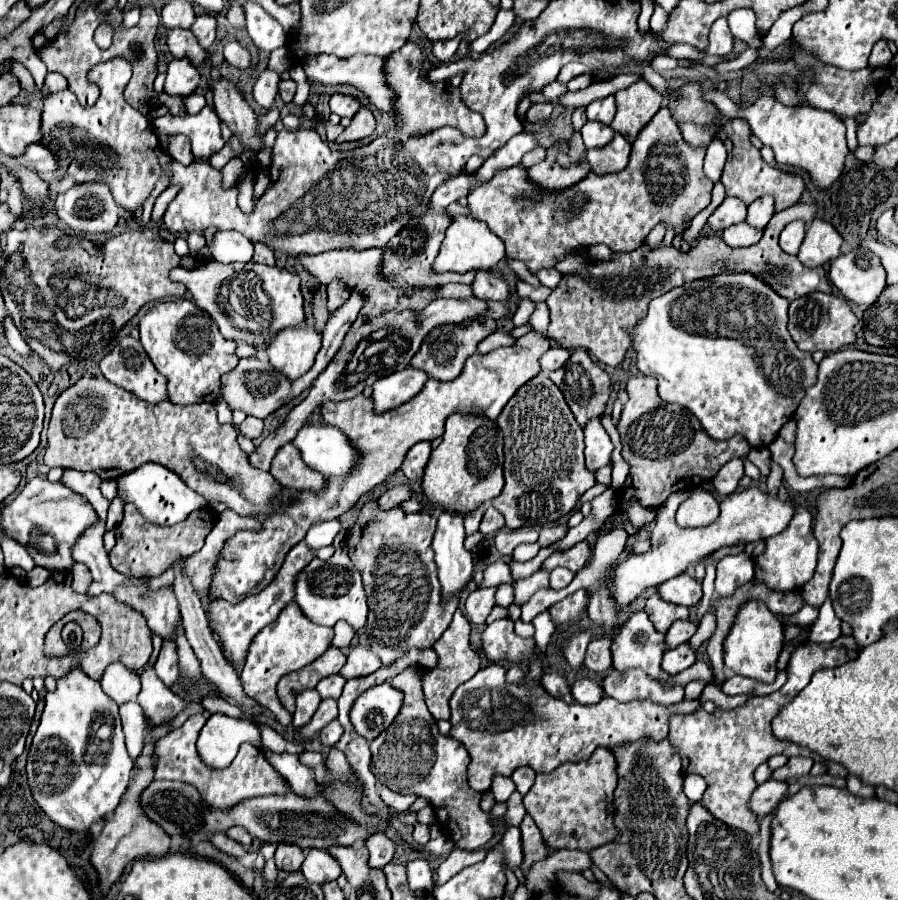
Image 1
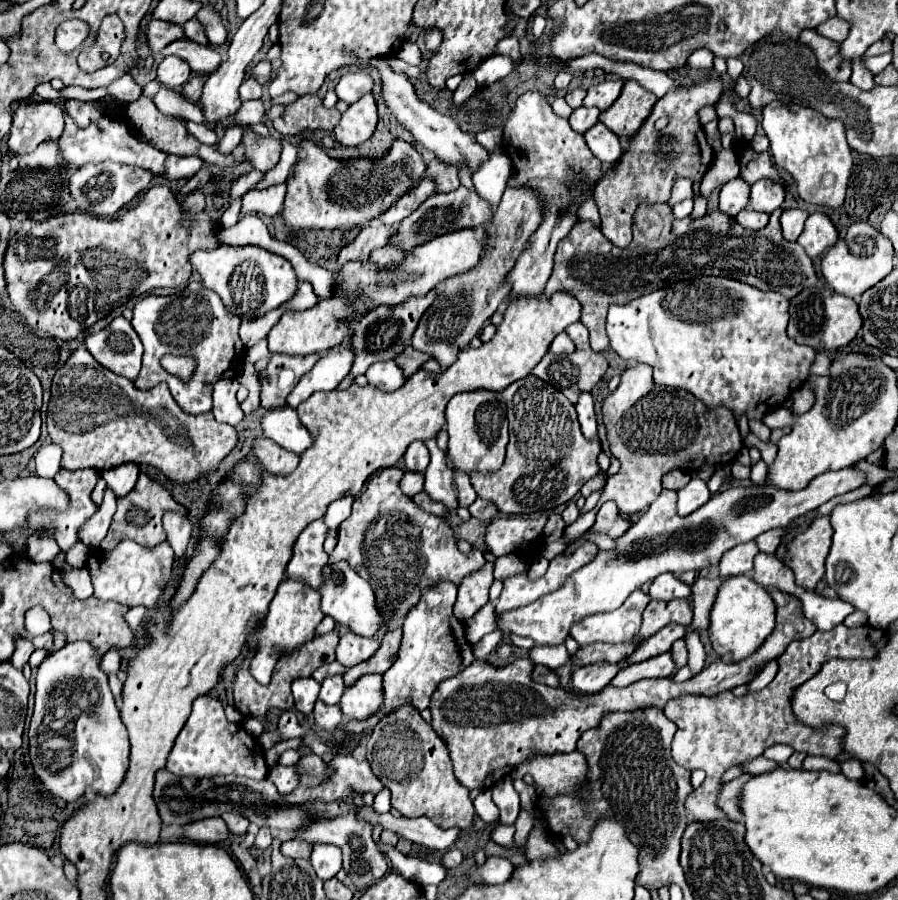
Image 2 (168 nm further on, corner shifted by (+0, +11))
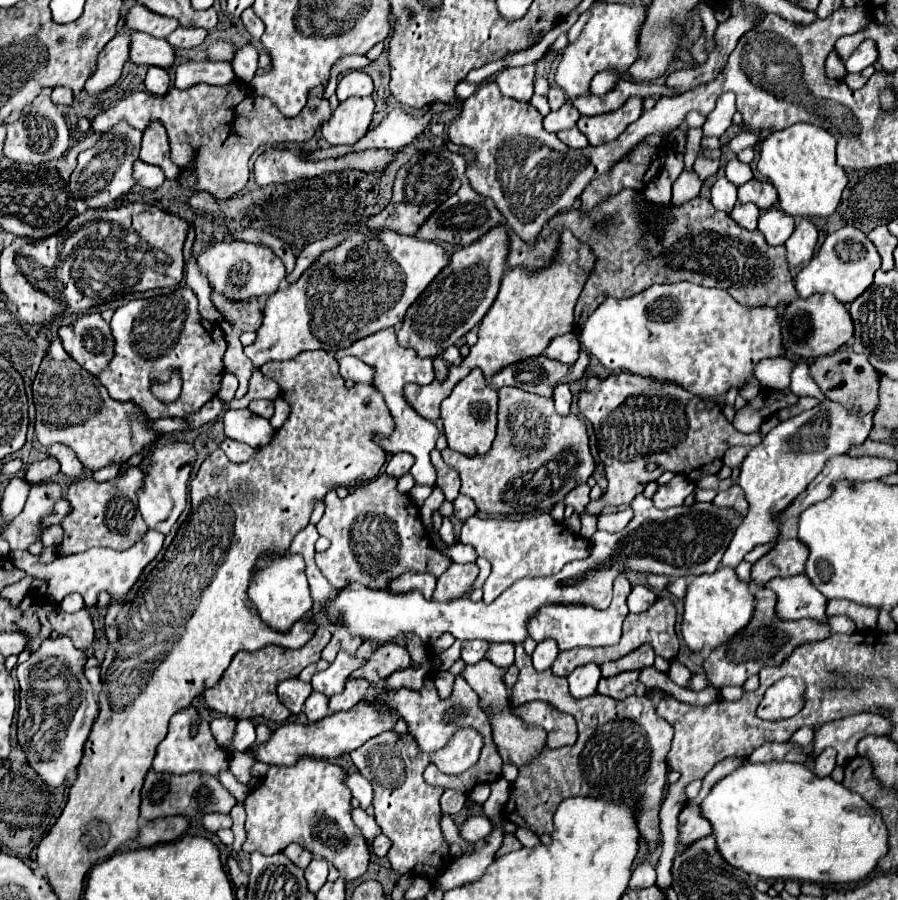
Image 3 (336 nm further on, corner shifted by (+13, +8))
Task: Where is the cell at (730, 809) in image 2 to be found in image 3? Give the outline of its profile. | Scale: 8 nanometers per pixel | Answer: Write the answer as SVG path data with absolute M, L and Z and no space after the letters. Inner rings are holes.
M688 806L678 816L678 830L678 852L682 852L696 840L710 836L710 822L700 816L698 806Z

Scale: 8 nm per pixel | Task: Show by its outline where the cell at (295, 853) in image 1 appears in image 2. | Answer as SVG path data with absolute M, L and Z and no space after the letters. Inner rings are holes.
M285 839L281 843L281 853L285 857L291 857L291 859L297 859L297 857L303 857L303 859L309 859L309 853L311 853L311 845L303 839Z

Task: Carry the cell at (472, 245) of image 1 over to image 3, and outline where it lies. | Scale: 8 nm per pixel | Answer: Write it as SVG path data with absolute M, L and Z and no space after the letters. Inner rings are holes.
M358 230L344 238L338 246L322 252L310 268L284 290L274 292L266 300L266 316L262 328L256 332L258 340L244 348L244 354L260 368L266 360L292 360L304 350L326 350L336 352L362 340L378 330L392 328L404 320L410 304L426 290L426 286L438 276L438 272L448 264L444 248L436 242L418 240L416 236L398 234L392 230Z

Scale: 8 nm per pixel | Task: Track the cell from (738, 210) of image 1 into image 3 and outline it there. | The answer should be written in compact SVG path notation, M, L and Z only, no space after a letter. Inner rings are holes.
M718 178L712 186L710 202L716 210L722 210L722 212L730 214L732 208L736 206L736 186L732 182L728 182L726 178Z

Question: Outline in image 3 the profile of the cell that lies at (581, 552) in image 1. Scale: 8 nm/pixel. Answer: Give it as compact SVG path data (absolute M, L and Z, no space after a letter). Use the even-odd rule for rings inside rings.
M626 508L622 512L616 514L600 514L598 518L598 530L606 530L606 532L620 532L628 526L628 522L632 520L634 512L632 508Z

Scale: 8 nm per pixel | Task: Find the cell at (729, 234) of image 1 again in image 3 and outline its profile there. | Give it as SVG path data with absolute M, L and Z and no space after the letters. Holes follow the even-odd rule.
M736 204L734 210L730 212L730 216L746 230L756 230L756 224L758 224L758 216L760 216L760 210L756 204Z

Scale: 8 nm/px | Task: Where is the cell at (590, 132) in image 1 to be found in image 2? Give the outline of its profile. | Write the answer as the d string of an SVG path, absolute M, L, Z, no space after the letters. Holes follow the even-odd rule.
M579 107L579 109L575 109L573 111L573 115L569 117L569 123L571 123L571 127L577 131L577 133L585 133L585 131L589 131L597 121L599 121L599 109L595 109L595 107Z

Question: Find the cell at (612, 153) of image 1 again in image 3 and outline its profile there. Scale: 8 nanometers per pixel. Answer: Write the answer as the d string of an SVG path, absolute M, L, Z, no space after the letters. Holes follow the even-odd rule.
M570 128L570 130L560 130L558 138L568 144L570 148L586 148L588 140L586 136L582 136L582 132L578 132L578 128Z

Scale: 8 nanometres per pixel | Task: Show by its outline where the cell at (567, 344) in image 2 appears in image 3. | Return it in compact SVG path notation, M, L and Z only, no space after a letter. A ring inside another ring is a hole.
M570 332L564 336L556 336L544 354L562 362L562 364L574 364L578 360L578 352L580 352L578 338Z

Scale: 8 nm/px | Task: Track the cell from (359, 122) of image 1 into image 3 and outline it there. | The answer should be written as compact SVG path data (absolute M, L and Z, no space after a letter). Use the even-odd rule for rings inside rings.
M350 98L338 104L330 120L322 124L322 136L332 144L356 144L372 122L374 100L372 98Z

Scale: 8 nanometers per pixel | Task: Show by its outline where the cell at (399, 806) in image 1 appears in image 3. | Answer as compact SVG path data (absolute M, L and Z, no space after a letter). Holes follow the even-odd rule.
M298 758L294 766L270 766L256 790L250 790L246 808L244 852L276 854L296 842L312 854L320 854L344 872L344 880L362 876L370 862L370 850L360 828L350 816L350 790L342 784L342 768L318 758Z

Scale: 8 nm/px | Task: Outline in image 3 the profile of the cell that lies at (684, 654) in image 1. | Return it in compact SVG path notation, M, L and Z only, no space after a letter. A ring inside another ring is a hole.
M622 672L614 678L602 678L598 684L598 692L614 700L626 700L636 692L636 684L638 684L638 672Z

